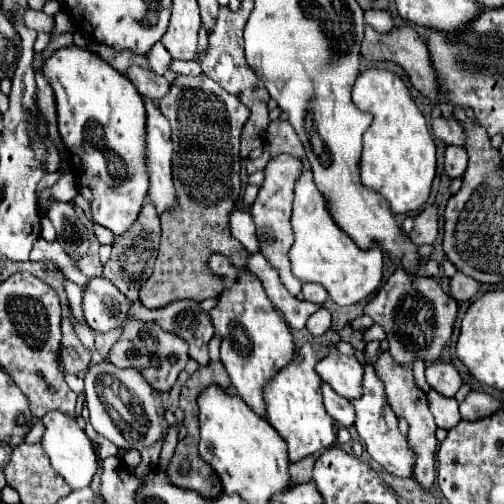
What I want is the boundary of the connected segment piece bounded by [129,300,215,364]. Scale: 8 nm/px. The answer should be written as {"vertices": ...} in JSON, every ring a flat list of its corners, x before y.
{"vertices":[[135,300,129,308,129,318,139,322,153,322,165,332,177,334,189,344,189,356,199,364,207,364,207,344,213,338,215,330,209,314,199,308,199,302,179,300,175,304,169,304,167,308,149,310,143,308,139,300]]}

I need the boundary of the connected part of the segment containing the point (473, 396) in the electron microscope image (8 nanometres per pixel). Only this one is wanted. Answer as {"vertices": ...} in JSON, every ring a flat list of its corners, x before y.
{"vertices":[[471,390,467,394,467,398,461,402,461,418,463,420,481,420,497,410,501,410,501,402,479,390]]}

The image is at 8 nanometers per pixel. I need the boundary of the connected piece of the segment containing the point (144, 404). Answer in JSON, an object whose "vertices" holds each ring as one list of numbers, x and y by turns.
{"vertices":[[103,360,85,376,85,390,91,426,97,434,111,440,117,448,139,450,139,446,151,446,165,436,167,422,163,418,165,408,161,396,151,386,147,386,135,368,121,370,115,368,109,360]]}

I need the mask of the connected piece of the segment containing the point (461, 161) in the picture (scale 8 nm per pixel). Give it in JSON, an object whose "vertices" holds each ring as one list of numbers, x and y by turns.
{"vertices":[[447,146,447,152,445,152,445,174,449,178,459,178,459,176,463,176,465,168,467,168,467,152,465,152,465,148]]}

